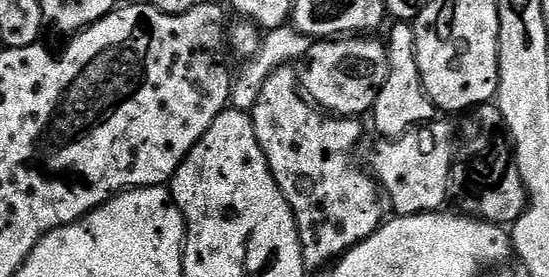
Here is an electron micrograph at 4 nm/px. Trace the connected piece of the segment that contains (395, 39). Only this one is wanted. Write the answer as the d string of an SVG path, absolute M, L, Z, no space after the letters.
M395 21L390 25L391 32L385 35L389 73L385 77L385 85L381 85L377 93L374 107L369 112L370 118L375 118L375 127L380 131L383 139L397 139L420 125L430 124L437 115L435 102L427 96L427 90L421 81L421 69L417 65L414 26L407 21Z

